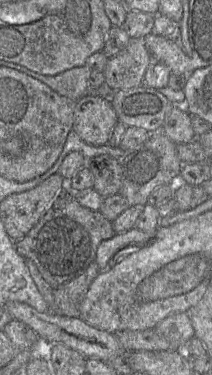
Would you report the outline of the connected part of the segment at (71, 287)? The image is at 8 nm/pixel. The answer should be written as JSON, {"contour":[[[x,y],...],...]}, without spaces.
{"contour":[[[92,262],[83,274],[54,289],[53,305],[50,311],[61,316],[79,317],[81,303],[93,280],[100,273],[96,262]]]}

